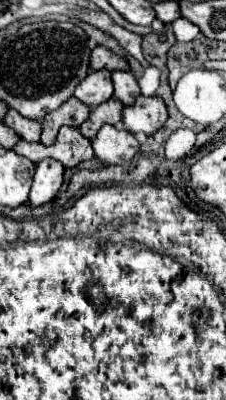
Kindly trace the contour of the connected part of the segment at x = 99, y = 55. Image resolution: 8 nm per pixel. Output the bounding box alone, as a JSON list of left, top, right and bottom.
[90,46,128,70]

